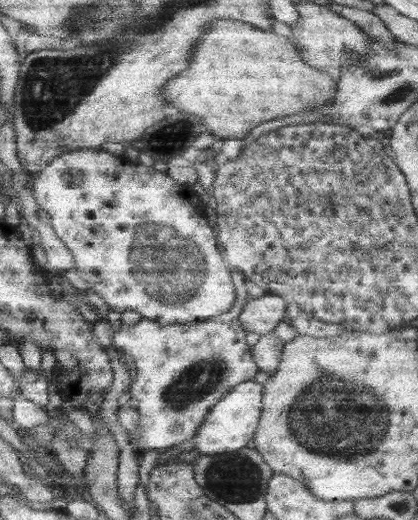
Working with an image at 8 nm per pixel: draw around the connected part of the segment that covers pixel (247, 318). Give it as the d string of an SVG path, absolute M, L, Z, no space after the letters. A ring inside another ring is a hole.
M265 294L257 299L252 298L241 316L241 321L249 332L261 336L274 333L288 320L288 301L282 295Z

